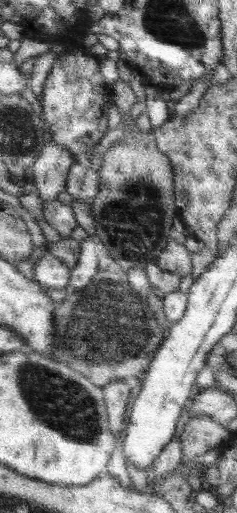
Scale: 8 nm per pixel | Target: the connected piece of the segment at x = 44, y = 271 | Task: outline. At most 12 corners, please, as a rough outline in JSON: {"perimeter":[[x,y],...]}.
{"perimeter":[[48,251],[36,265],[45,288],[65,289],[72,268]]}

